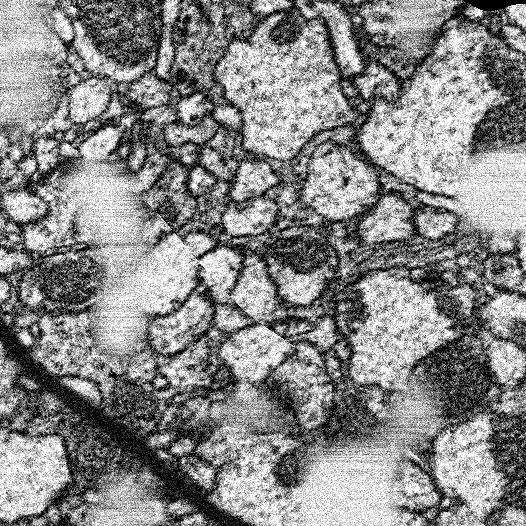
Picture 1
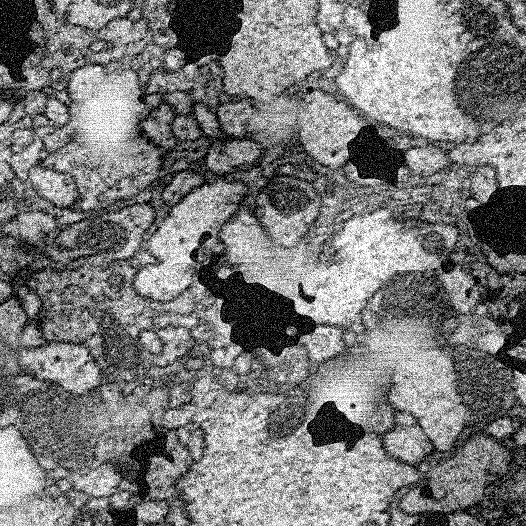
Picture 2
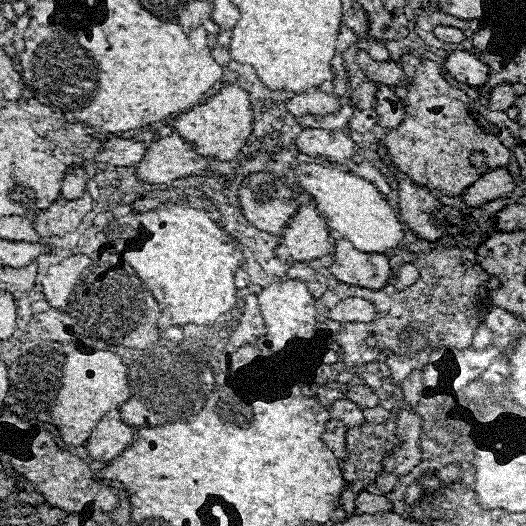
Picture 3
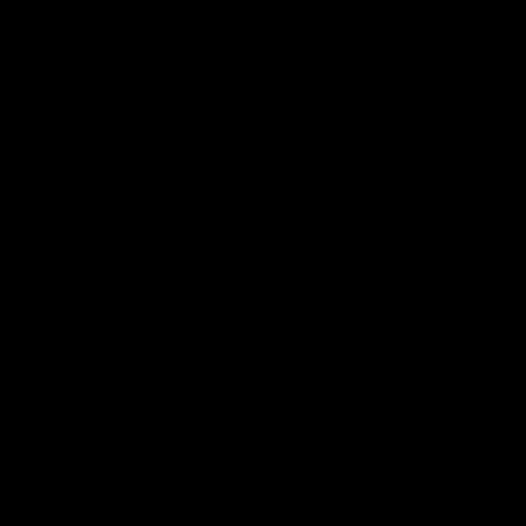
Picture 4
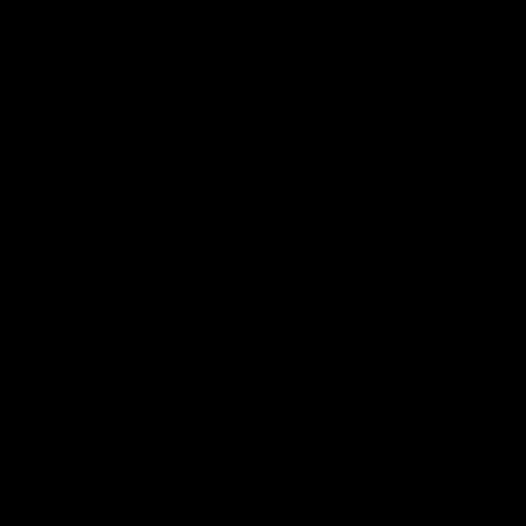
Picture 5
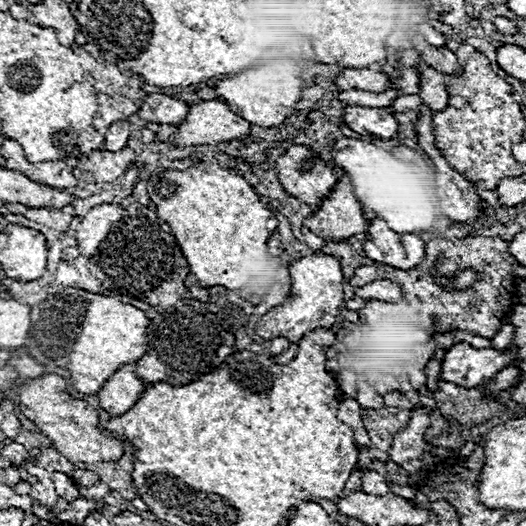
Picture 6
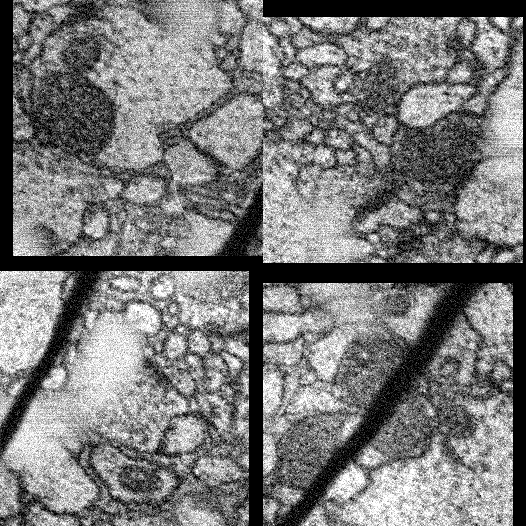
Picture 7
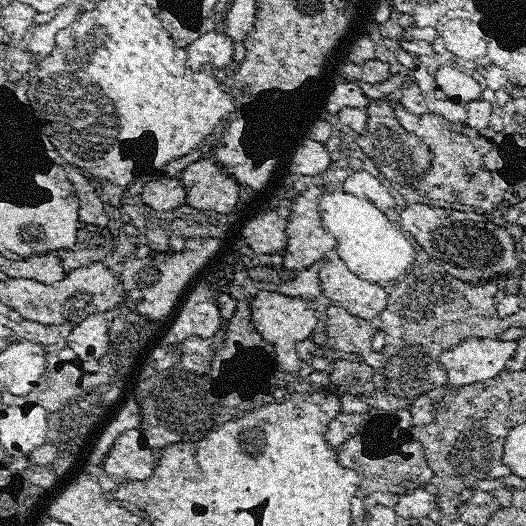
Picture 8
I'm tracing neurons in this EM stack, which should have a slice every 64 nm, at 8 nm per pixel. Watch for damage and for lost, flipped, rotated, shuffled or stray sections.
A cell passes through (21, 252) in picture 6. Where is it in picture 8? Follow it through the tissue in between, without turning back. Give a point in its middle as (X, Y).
(20, 366)

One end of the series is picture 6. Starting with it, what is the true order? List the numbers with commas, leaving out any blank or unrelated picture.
6, 3, 7, 2, 1, 8

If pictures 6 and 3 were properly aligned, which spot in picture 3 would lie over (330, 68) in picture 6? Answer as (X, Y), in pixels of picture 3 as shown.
(277, 95)

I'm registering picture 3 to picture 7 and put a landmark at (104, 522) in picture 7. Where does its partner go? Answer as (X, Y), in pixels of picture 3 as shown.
(410, 264)

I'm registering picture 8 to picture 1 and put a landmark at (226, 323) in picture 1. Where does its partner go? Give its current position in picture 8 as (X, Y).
(308, 291)

